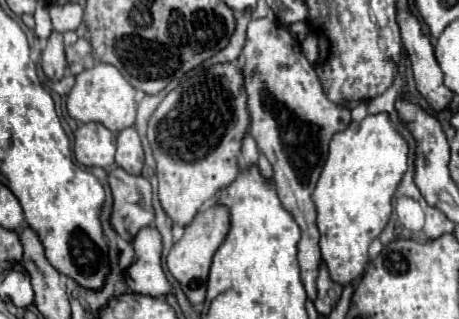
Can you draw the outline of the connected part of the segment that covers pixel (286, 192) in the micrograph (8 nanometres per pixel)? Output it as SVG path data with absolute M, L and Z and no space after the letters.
M264 17L264 19L254 19L248 25L248 41L244 47L244 87L248 93L248 111L252 117L250 125L250 135L256 139L258 149L266 155L266 159L272 163L274 169L274 183L276 183L276 193L284 205L286 211L292 213L296 219L302 237L298 241L298 263L300 263L300 275L302 283L306 287L308 299L314 301L316 297L316 277L318 277L318 267L320 267L320 247L318 247L318 227L316 227L316 207L312 203L312 191L318 183L318 177L322 173L322 165L326 163L326 153L328 153L328 143L330 137L350 123L350 111L334 105L326 93L322 93L322 85L318 81L318 75L314 73L314 67L306 61L300 43L292 39L286 27L282 27L274 17Z

